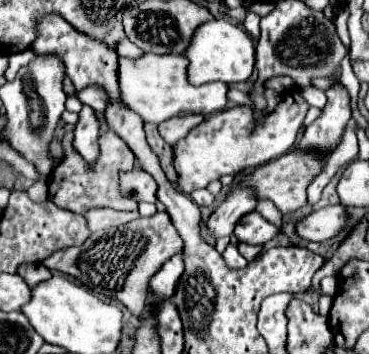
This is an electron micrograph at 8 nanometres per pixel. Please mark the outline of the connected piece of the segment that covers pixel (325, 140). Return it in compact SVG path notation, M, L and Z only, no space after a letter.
M333 77L333 85L325 93L327 93L327 105L321 109L321 115L309 127L305 127L303 137L295 145L301 145L301 147L307 147L307 145L337 147L339 145L343 129L351 119L349 91L339 81L339 77Z

